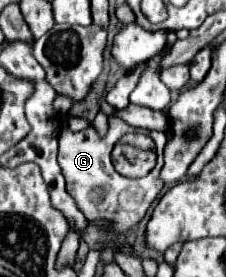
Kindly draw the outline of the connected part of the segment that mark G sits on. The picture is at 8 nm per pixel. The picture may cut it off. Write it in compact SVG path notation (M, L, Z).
M112 116L108 120L108 132L106 132L106 136L100 136L94 126L90 126L88 130L82 130L82 132L72 132L66 126L62 130L62 134L60 134L58 164L62 166L62 174L66 178L66 190L68 190L68 194L72 194L72 198L78 204L78 208L84 212L84 216L90 222L106 220L106 222L110 222L108 228L114 234L124 234L132 226L136 226L144 218L146 210L156 200L156 196L160 194L160 190L164 188L164 182L160 180L160 170L162 164L164 164L162 162L162 152L164 152L164 146L168 142L168 136L164 132L156 132L156 130L150 132L152 140L156 142L157 163L156 168L153 168L148 176L132 180L132 178L116 174L116 170L112 166L112 160L110 160L110 152L112 152L114 144L118 142L118 138L122 134L126 134L128 130L132 130L132 126L128 126L120 118Z

